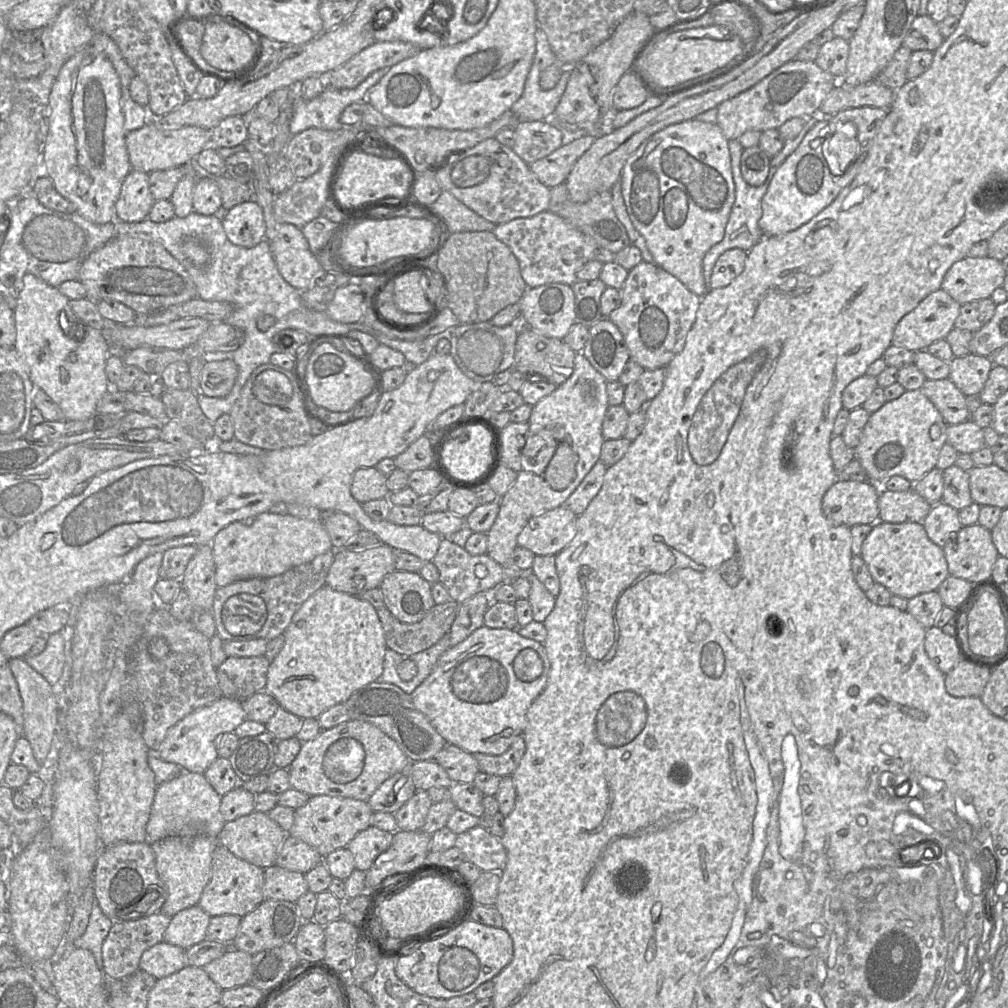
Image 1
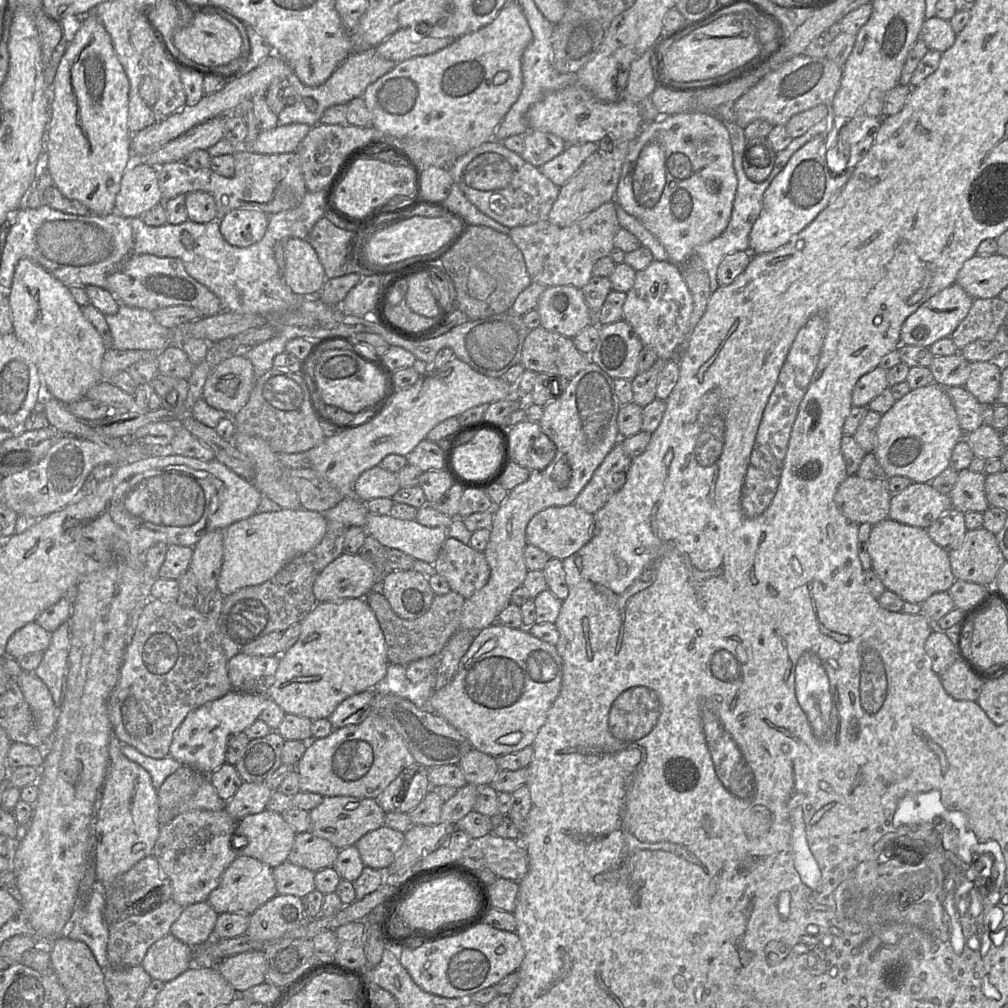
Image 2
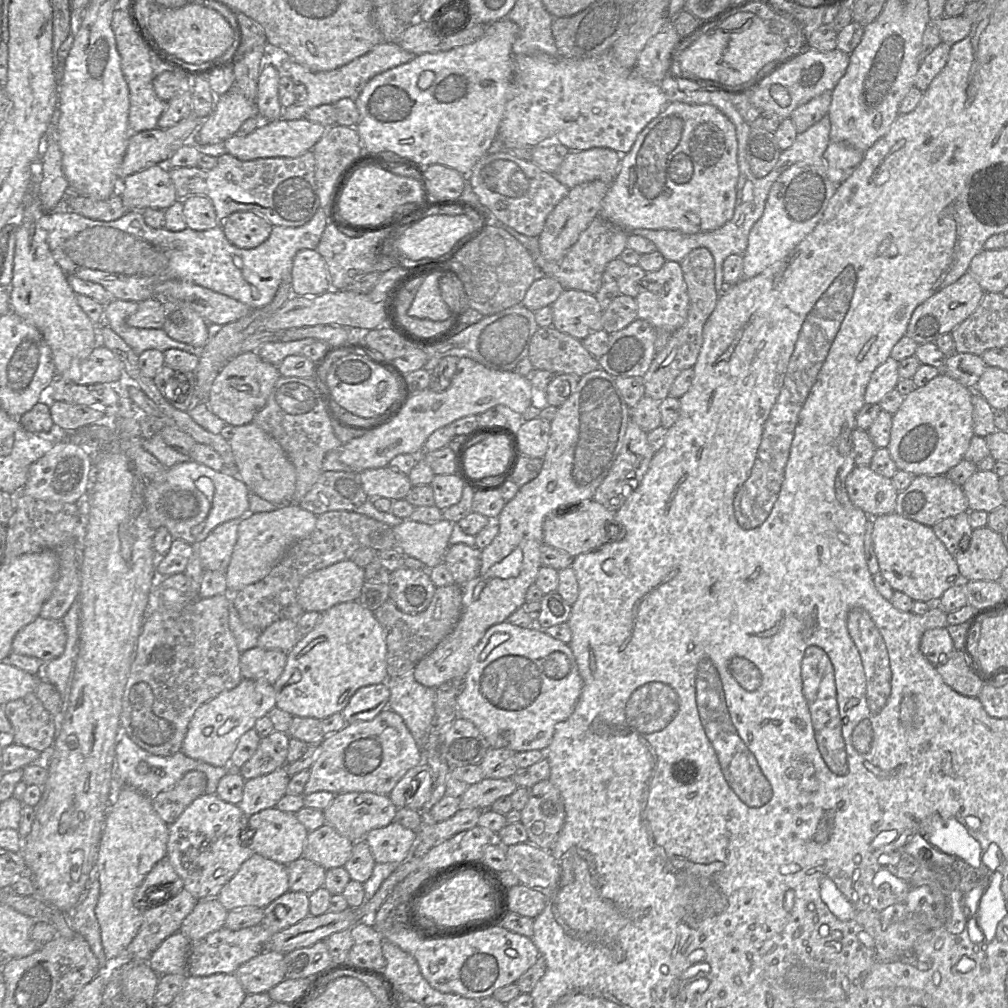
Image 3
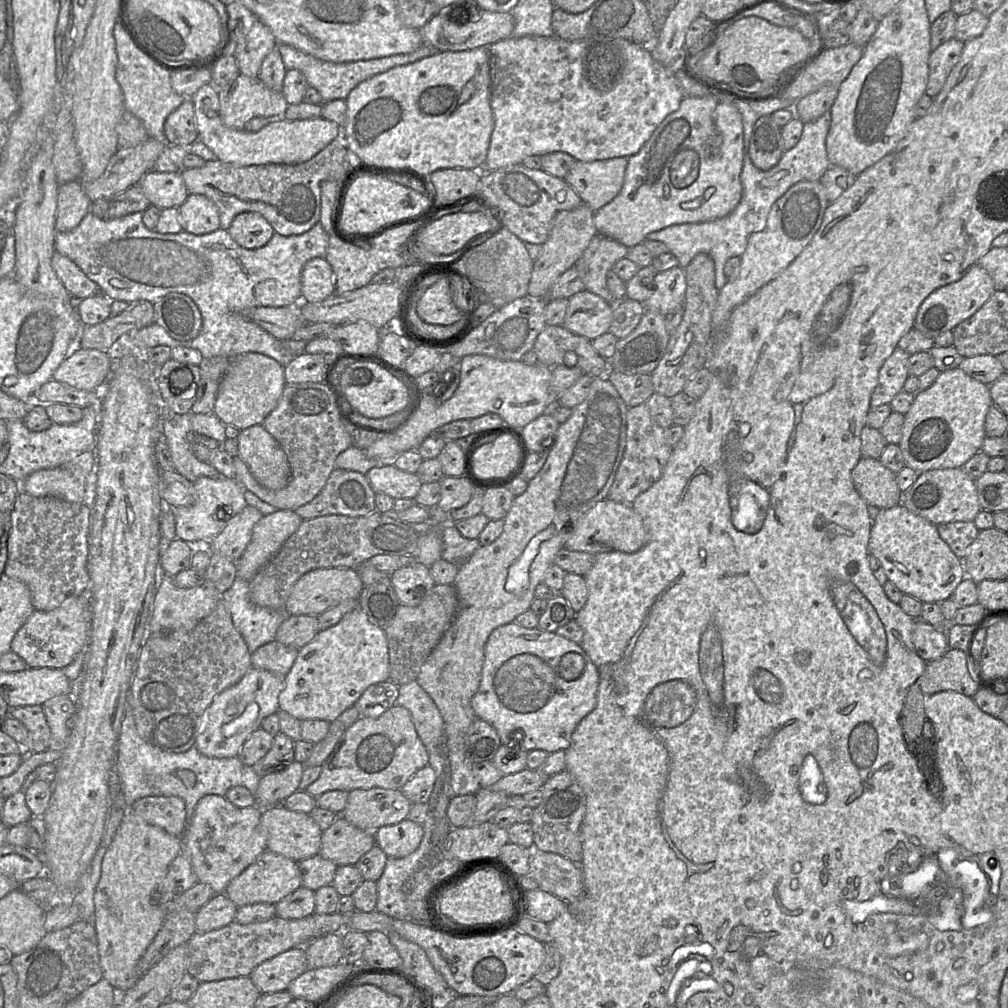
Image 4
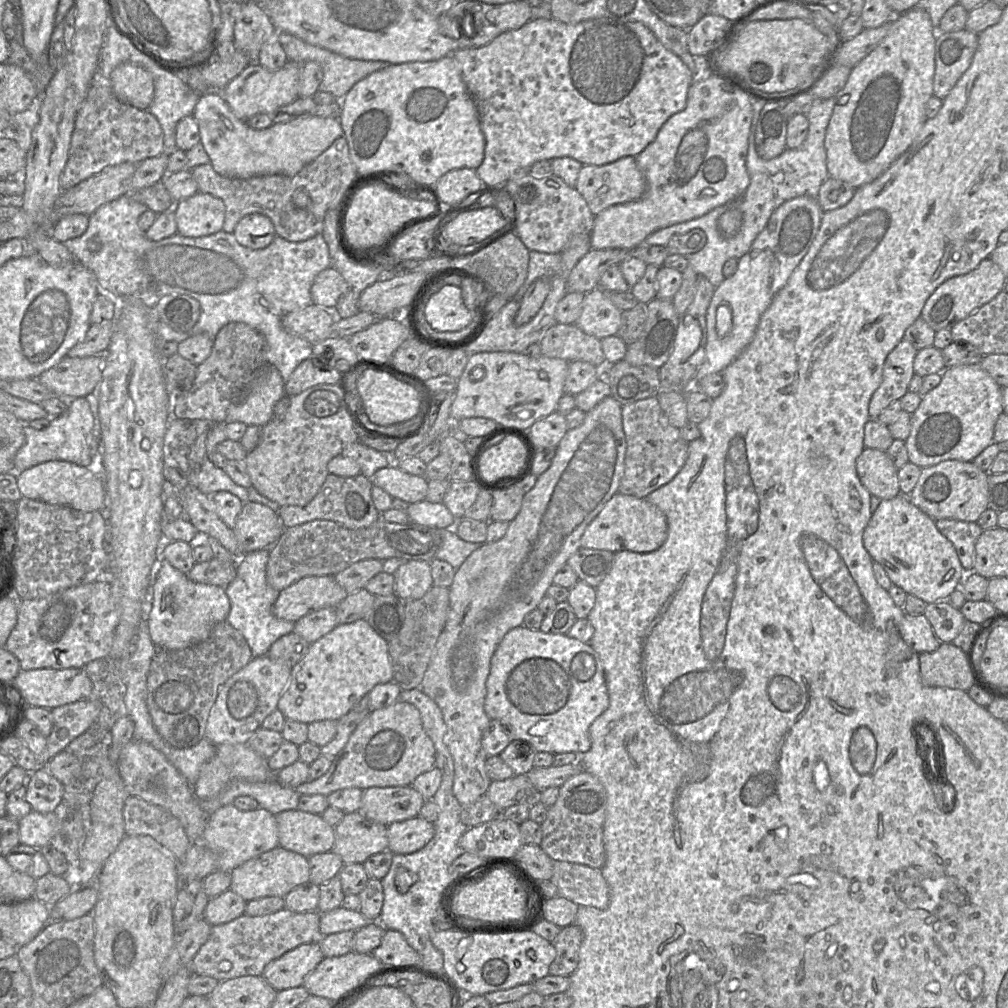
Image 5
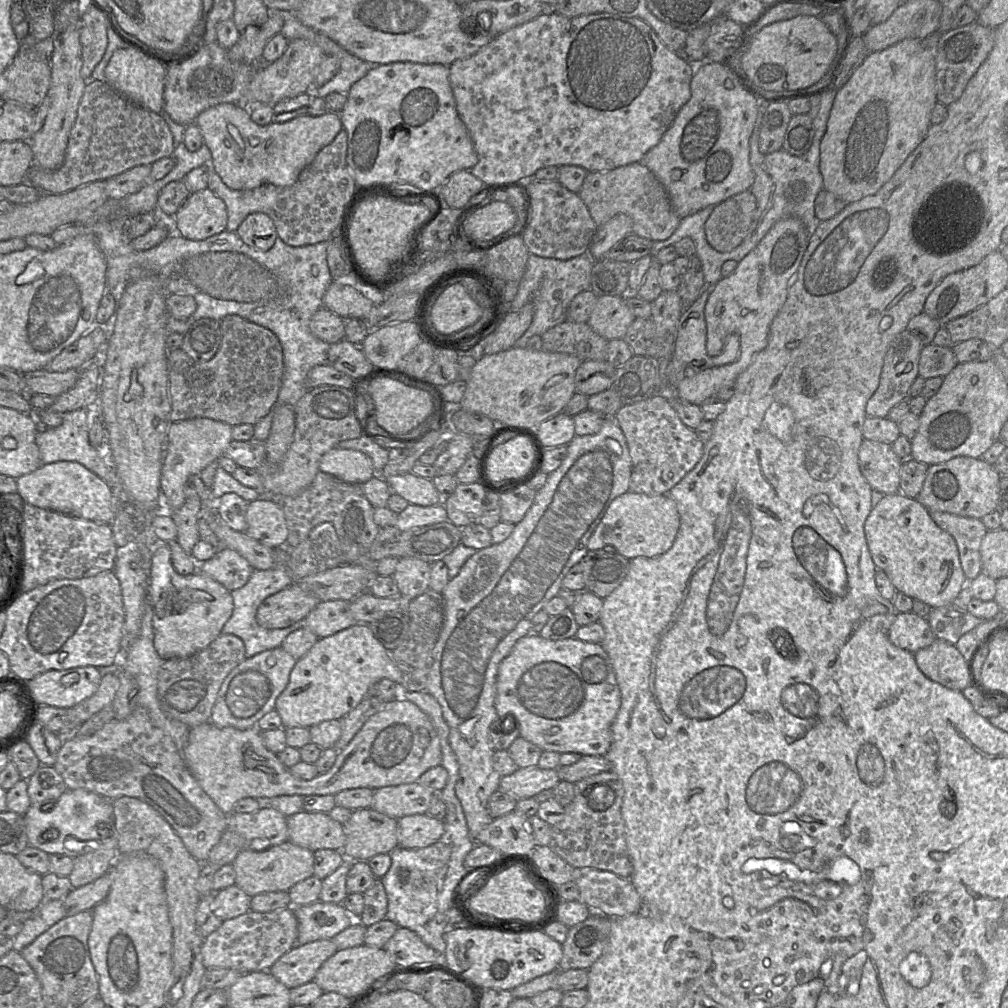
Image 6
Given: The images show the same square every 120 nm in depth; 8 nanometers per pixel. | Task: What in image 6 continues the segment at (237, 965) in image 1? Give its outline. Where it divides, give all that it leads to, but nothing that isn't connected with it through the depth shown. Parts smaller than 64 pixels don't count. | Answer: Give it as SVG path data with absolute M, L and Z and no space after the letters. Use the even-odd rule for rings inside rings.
M332 939L295 945L281 956L269 972L289 989L313 981L317 971L338 951Z

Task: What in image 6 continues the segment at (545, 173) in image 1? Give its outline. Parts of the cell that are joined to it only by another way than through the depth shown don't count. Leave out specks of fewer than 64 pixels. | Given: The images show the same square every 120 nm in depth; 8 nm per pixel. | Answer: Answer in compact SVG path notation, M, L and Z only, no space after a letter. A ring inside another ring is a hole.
M632 163L607 172L588 172L578 193L597 227L602 226L617 214L625 214L632 219L632 234L651 241L668 239L680 224L681 219L675 214L669 196L657 177L642 163Z

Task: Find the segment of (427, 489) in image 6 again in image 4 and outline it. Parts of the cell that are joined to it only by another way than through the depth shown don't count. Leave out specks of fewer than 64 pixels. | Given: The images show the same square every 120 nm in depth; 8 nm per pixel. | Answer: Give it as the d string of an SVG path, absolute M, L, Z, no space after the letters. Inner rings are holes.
M379 463L366 477L375 493L384 493L393 499L414 499L423 484L416 473L403 471L392 463Z

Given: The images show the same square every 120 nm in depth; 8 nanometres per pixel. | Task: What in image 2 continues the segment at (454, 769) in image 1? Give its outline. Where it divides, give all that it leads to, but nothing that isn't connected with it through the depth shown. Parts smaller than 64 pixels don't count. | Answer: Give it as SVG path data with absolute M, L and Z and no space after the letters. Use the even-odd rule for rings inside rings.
M472 748L458 763L468 784L490 784L499 768L495 757Z

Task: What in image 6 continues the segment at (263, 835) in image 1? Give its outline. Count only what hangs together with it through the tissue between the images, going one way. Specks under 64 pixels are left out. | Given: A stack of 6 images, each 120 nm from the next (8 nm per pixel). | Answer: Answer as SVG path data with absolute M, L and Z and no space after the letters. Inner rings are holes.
M301 811L287 817L289 841L313 852L320 849L342 851L345 845L343 825L328 813Z

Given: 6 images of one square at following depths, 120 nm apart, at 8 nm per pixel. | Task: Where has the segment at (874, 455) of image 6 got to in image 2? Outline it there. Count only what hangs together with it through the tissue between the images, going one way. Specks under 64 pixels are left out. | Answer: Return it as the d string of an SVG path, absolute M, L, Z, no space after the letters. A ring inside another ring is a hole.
M848 475L834 495L841 513L856 524L876 524L889 518L892 494L886 481Z

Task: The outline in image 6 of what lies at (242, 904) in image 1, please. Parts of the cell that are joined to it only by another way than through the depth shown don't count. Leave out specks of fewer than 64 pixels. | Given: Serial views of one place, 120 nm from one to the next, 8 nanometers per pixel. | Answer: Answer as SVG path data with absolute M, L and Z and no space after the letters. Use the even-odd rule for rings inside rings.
M290 841L264 851L241 850L231 863L236 873L235 884L250 897L266 892L288 892L297 883L314 875L314 852Z

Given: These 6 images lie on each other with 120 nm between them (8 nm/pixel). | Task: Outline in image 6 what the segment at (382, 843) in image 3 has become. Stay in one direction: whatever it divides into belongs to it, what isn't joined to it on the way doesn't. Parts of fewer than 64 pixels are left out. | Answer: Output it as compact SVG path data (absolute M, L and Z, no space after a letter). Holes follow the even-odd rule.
M427 814L408 815L397 820L398 846L419 849L436 843L444 834L444 821Z

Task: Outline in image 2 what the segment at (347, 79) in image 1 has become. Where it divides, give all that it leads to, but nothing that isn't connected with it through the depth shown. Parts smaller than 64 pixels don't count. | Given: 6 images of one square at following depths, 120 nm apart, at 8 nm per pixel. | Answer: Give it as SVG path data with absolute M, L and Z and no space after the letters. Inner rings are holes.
M399 29L392 36L376 46L376 53L384 59L395 63L433 54L452 44L453 38L430 38L418 34L416 29Z

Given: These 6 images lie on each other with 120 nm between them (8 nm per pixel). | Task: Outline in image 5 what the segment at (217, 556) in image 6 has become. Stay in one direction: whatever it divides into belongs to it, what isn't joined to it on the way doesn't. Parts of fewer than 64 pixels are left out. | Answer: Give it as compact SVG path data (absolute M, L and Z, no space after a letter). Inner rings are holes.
M213 557L210 561L196 563L185 575L193 582L220 586L226 589L235 579L236 574L236 562L219 561Z

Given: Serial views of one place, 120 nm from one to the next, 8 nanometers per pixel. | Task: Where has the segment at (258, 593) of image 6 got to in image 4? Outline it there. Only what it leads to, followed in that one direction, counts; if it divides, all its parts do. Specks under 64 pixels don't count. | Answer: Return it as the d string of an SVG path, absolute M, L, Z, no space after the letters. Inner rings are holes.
M238 576L234 579L232 586L222 594L221 598L226 603L226 607L231 614L235 630L245 641L250 654L252 654L259 647L274 641L278 627L287 616L291 616L286 614L285 610L277 611L255 605L250 600L249 582Z

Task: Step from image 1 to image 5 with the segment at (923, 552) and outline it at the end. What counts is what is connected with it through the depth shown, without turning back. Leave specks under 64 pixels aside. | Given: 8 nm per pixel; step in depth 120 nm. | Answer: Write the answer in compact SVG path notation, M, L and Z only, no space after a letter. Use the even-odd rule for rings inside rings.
M903 494L881 501L864 530L863 543L893 584L927 604L947 600L967 574L954 545L937 529L935 520Z

